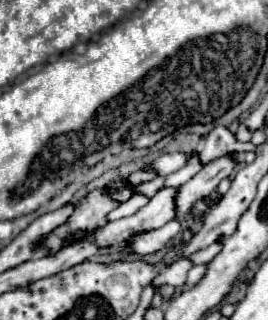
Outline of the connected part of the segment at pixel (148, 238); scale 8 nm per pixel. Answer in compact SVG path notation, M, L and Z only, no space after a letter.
M166 223L160 229L136 235L130 241L130 251L138 253L138 255L148 255L148 253L160 251L168 241L172 241L176 235L180 235L180 229L182 229L180 223Z

